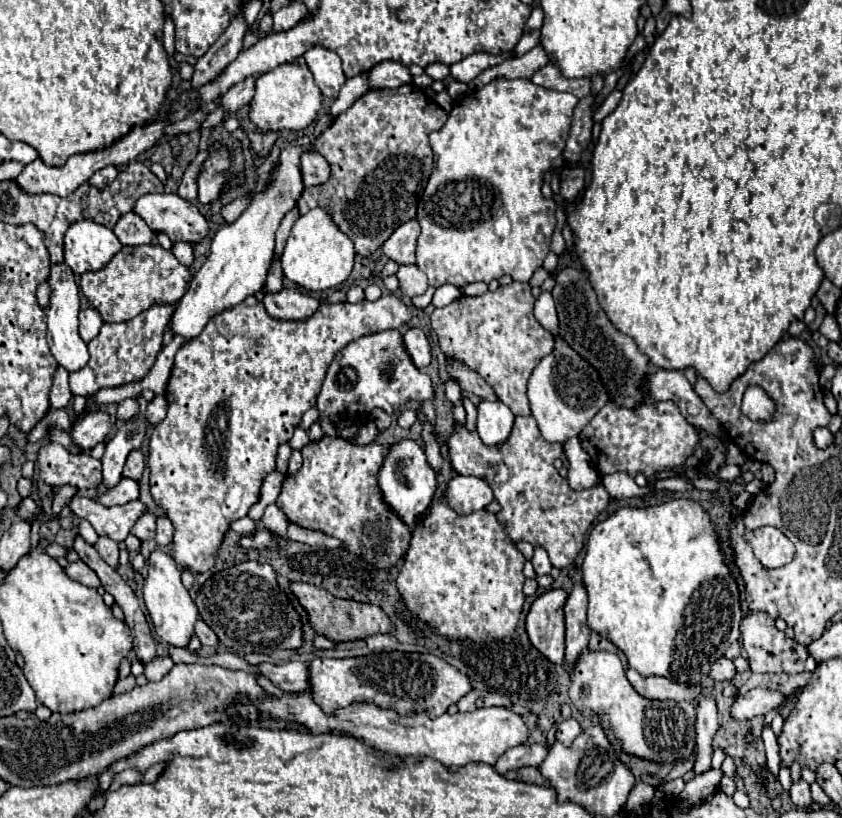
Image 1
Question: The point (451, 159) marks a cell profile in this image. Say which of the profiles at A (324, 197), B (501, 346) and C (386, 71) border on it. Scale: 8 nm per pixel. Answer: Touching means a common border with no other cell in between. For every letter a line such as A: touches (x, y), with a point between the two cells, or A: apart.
A: touches (432, 165)
B: touches (521, 281)
C: apart

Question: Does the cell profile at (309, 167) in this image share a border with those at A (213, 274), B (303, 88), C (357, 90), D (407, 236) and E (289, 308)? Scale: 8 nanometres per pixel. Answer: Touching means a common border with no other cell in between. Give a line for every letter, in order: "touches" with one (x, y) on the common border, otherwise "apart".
A: touches (298, 165)
B: apart
C: apart
D: apart
E: apart

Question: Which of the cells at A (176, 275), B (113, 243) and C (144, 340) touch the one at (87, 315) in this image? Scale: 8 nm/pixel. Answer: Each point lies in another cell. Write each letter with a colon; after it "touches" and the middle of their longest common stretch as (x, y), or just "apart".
A: touches (99, 313)
B: apart
C: touches (97, 334)

